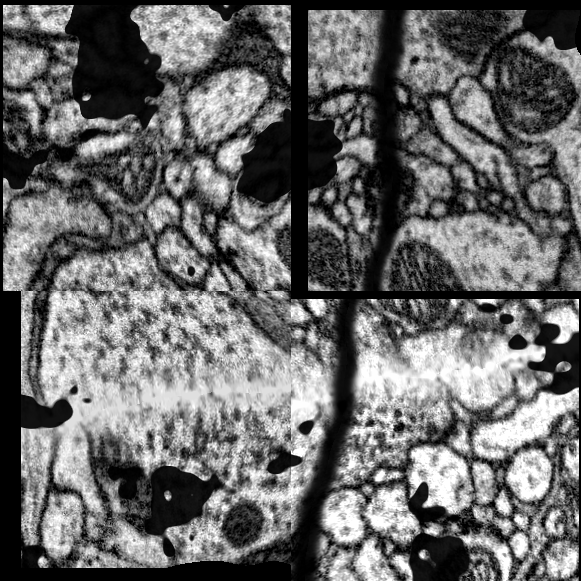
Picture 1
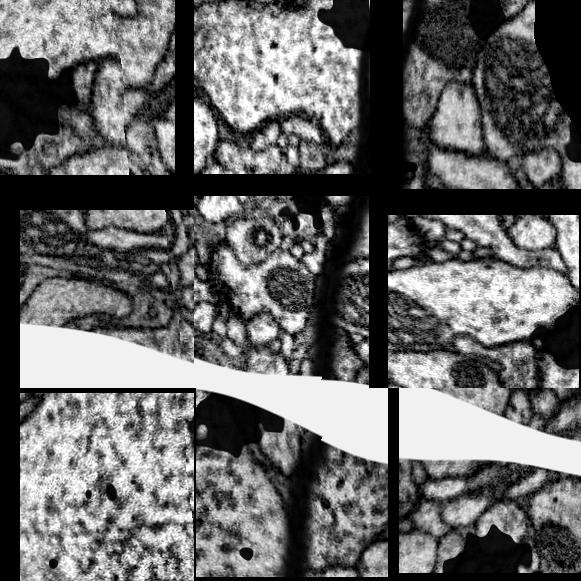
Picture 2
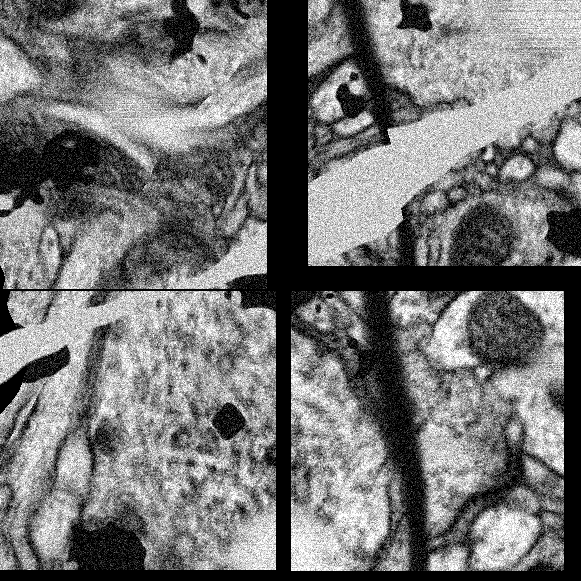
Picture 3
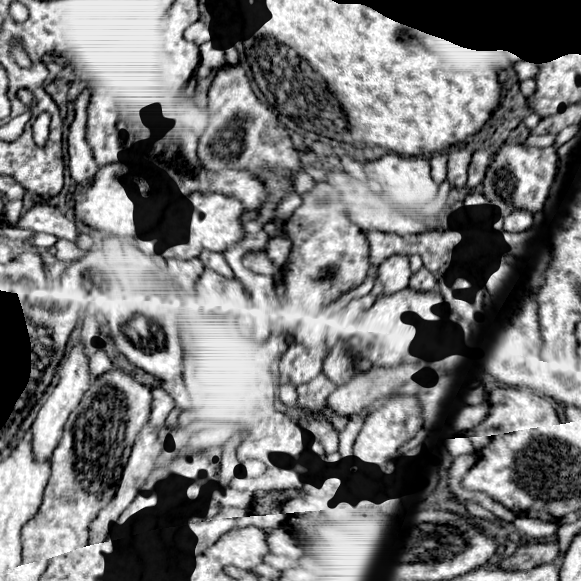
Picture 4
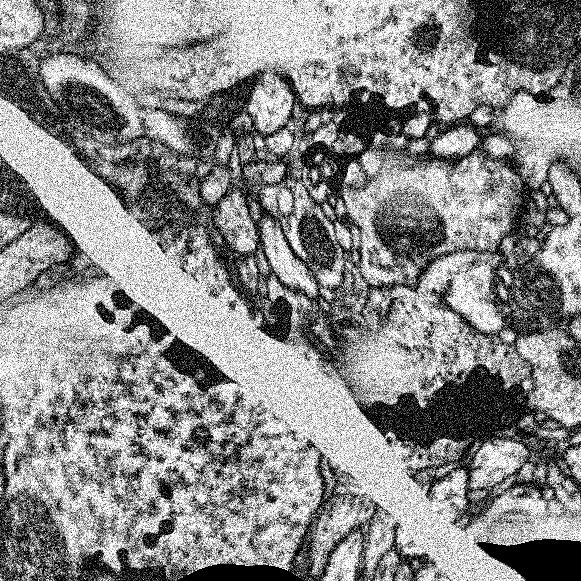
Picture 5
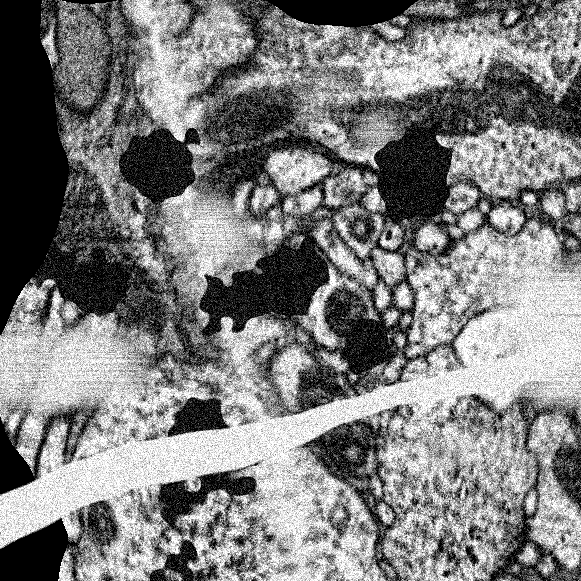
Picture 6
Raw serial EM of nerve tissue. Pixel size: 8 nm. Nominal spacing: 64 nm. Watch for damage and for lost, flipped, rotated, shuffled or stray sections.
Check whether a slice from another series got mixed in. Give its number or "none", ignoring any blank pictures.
4

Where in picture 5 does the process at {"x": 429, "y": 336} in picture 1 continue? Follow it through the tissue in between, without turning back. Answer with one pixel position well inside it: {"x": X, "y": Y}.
{"x": 568, "y": 392}

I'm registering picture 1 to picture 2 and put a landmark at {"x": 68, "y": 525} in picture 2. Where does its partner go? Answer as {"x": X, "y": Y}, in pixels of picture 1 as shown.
{"x": 117, "y": 376}

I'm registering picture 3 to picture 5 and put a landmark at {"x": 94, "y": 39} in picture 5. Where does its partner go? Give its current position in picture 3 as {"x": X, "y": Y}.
{"x": 88, "y": 88}

